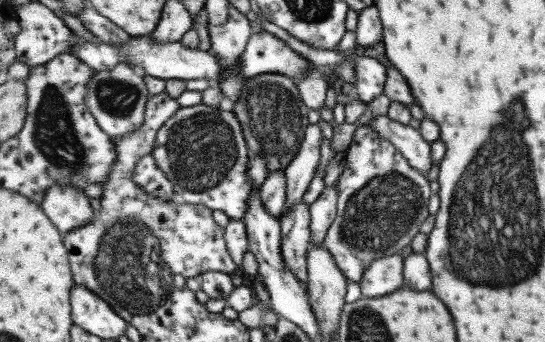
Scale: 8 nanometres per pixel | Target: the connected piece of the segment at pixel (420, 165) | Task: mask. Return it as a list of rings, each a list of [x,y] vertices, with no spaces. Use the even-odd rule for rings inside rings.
[[[388,114],[373,118],[369,124],[374,127],[375,131],[395,144],[415,171],[429,175],[434,164],[432,143],[423,137],[419,129],[393,121]]]

